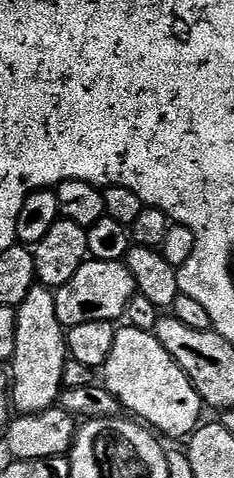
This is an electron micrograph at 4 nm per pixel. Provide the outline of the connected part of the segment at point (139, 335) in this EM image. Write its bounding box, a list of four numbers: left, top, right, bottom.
[102,326,202,438]

